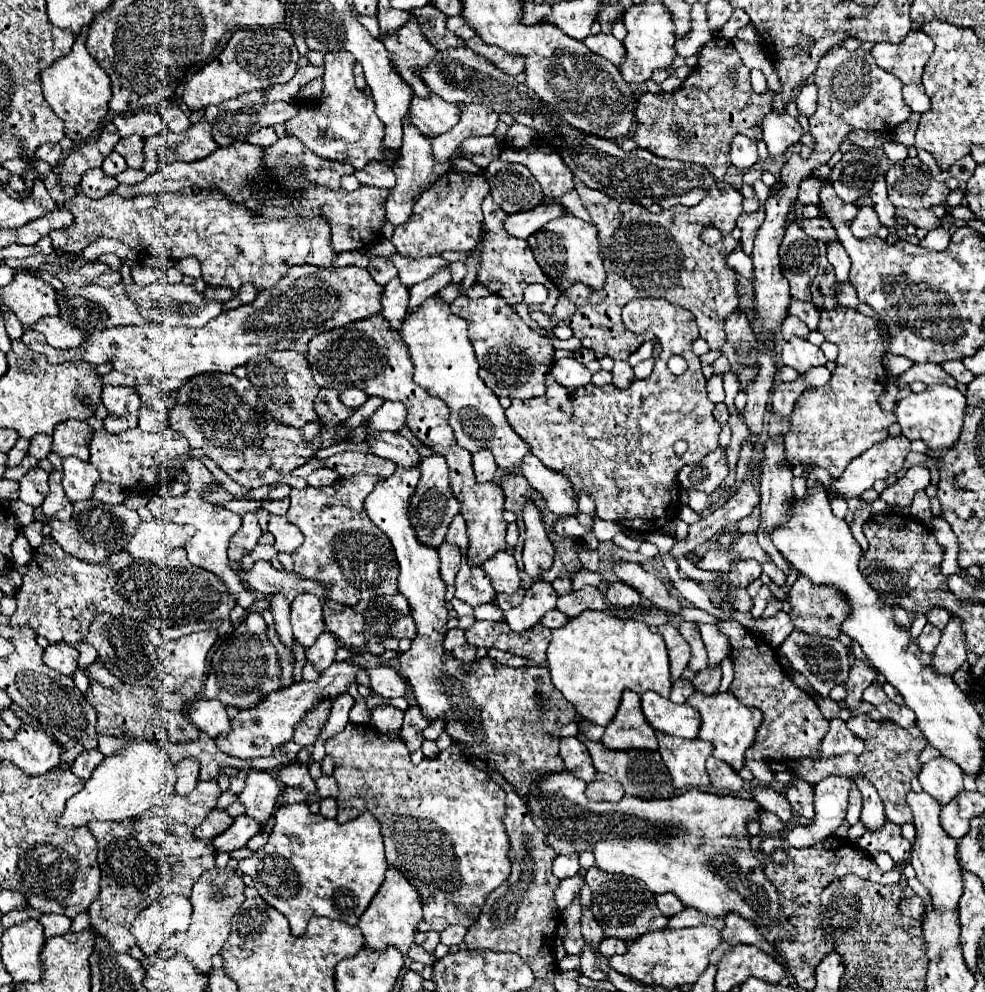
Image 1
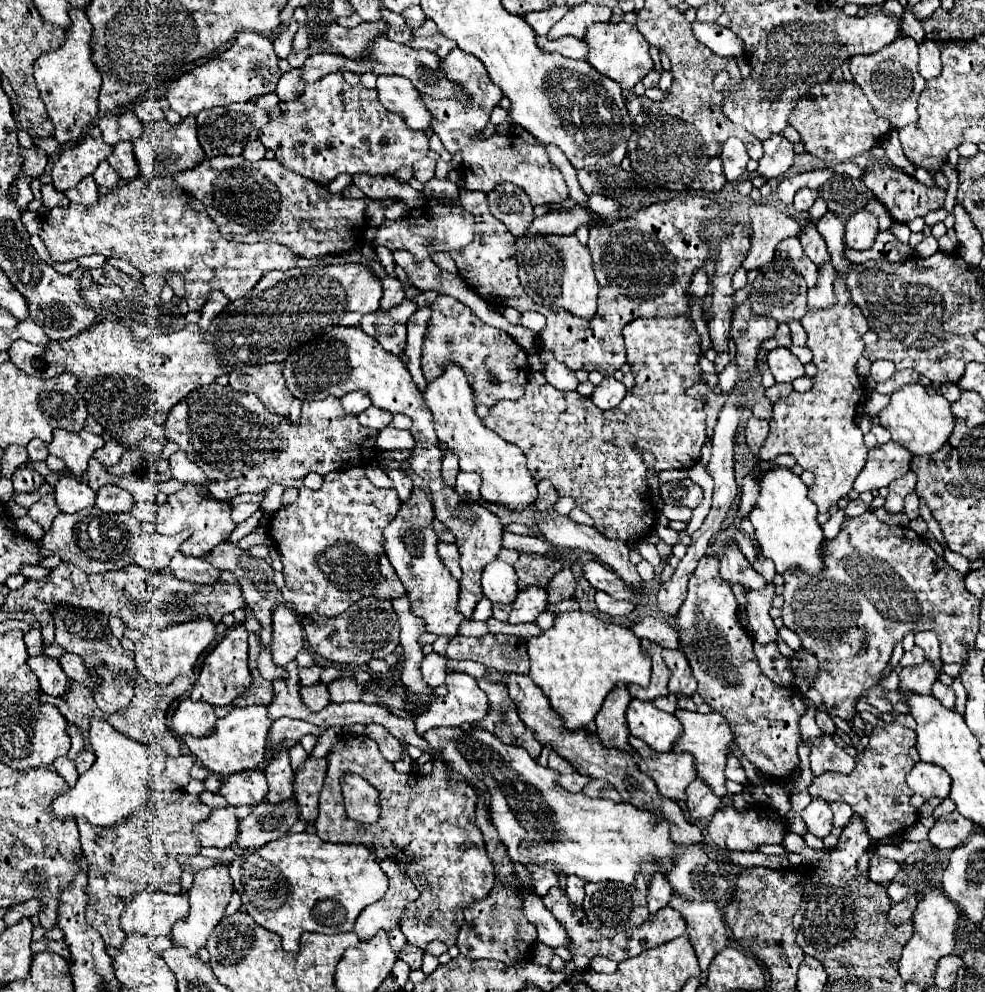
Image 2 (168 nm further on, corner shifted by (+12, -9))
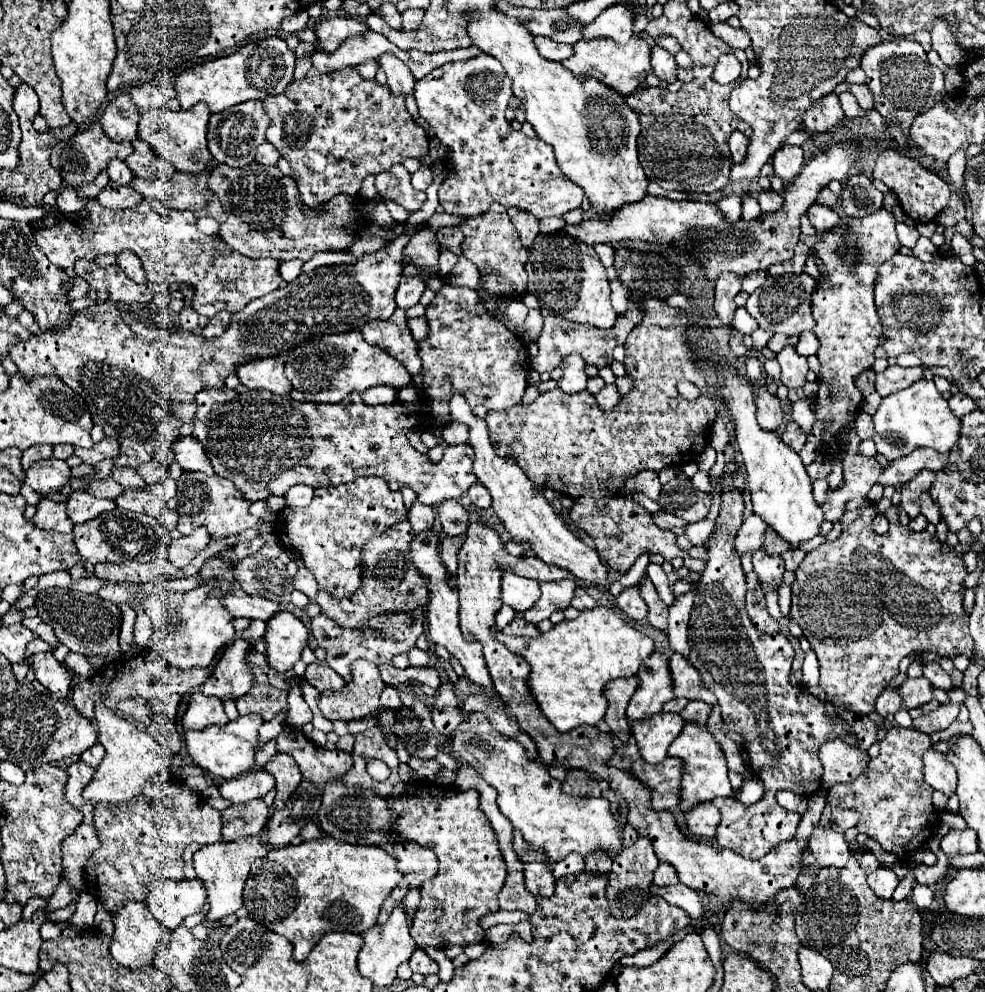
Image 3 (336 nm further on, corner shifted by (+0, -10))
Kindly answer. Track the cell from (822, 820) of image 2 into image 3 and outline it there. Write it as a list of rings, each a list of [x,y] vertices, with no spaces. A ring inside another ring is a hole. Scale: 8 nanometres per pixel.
[[[817,827],[811,833],[809,849],[813,851],[819,867],[845,867],[851,855],[843,833],[833,827]]]

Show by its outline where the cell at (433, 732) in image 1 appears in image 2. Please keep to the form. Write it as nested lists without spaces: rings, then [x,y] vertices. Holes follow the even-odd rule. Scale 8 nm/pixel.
[[[447,672],[445,678],[447,696],[431,702],[421,714],[417,714],[415,730],[425,734],[435,726],[461,726],[465,722],[477,722],[487,714],[487,696],[479,690],[475,678],[463,672]]]

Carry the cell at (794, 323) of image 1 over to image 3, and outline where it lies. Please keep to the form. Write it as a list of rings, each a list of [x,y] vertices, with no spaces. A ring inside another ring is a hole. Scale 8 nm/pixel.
[[[773,335],[771,337],[771,341],[767,343],[767,347],[771,349],[771,351],[781,351],[783,347],[787,347],[787,345],[795,345],[797,343],[797,337],[785,337],[785,335]]]

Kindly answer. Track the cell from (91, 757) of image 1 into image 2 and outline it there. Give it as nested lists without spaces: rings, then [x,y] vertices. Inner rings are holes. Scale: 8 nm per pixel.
[[[85,750],[85,752],[81,752],[81,754],[75,758],[75,768],[77,768],[79,774],[83,774],[83,772],[87,772],[87,770],[93,766],[93,762],[95,762],[95,754],[89,752],[89,750]]]

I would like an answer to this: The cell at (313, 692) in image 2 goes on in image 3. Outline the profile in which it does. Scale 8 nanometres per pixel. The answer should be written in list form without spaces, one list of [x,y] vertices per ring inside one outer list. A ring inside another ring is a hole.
[[[315,661],[315,663],[307,665],[305,679],[307,679],[311,685],[315,685],[319,691],[325,691],[325,689],[339,691],[339,689],[345,685],[343,677],[341,677],[337,671],[329,669],[329,665],[327,665],[325,661],[323,661],[323,663],[321,663],[321,661]]]

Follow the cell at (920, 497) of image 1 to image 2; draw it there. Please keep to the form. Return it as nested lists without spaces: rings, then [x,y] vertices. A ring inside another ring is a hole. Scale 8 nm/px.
[[[915,492],[905,498],[905,514],[907,514],[911,520],[919,516],[919,498],[917,498]]]

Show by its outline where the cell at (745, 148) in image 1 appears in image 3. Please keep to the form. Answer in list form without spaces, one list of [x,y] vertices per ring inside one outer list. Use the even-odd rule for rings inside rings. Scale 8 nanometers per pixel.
[[[739,131],[731,133],[731,137],[729,137],[729,149],[731,149],[733,163],[741,163],[745,159],[747,143],[749,143],[749,139],[743,133],[739,133]]]

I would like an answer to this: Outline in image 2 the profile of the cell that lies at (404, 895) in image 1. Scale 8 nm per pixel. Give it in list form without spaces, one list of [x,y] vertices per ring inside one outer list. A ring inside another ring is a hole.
[[[383,860],[381,868],[389,876],[389,888],[379,902],[363,908],[363,912],[359,914],[355,922],[355,934],[361,940],[373,938],[379,930],[391,932],[395,926],[399,926],[407,904],[411,904],[419,896],[417,888],[405,876],[405,872],[397,868],[395,860]]]

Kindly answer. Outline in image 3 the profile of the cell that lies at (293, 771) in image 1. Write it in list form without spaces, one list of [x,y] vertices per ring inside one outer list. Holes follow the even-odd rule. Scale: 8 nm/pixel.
[[[277,753],[273,755],[263,769],[267,773],[271,773],[275,777],[275,789],[277,789],[277,797],[273,801],[275,809],[283,809],[285,801],[289,799],[289,795],[295,791],[295,787],[301,781],[301,771],[299,765],[295,763],[295,759],[291,759],[291,755],[285,753]]]

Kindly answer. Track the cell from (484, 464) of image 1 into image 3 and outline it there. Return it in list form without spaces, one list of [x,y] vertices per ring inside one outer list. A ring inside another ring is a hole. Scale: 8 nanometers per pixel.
[[[475,483],[475,485],[469,489],[469,499],[471,499],[471,503],[473,503],[477,509],[489,509],[489,507],[491,507],[491,495],[489,495],[489,491],[487,491],[481,483]]]

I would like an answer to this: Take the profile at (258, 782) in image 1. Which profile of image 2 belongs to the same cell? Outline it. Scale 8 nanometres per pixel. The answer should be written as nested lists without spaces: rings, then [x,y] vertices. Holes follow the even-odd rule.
[[[247,770],[239,774],[231,774],[223,780],[219,794],[231,806],[253,806],[265,800],[267,796],[267,780],[261,770]]]

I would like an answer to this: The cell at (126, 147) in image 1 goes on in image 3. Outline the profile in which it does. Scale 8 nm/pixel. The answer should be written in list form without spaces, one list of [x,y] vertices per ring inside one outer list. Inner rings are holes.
[[[141,139],[133,141],[133,153],[125,159],[125,163],[141,179],[171,179],[175,173],[175,167],[167,159],[155,155],[151,145]]]

